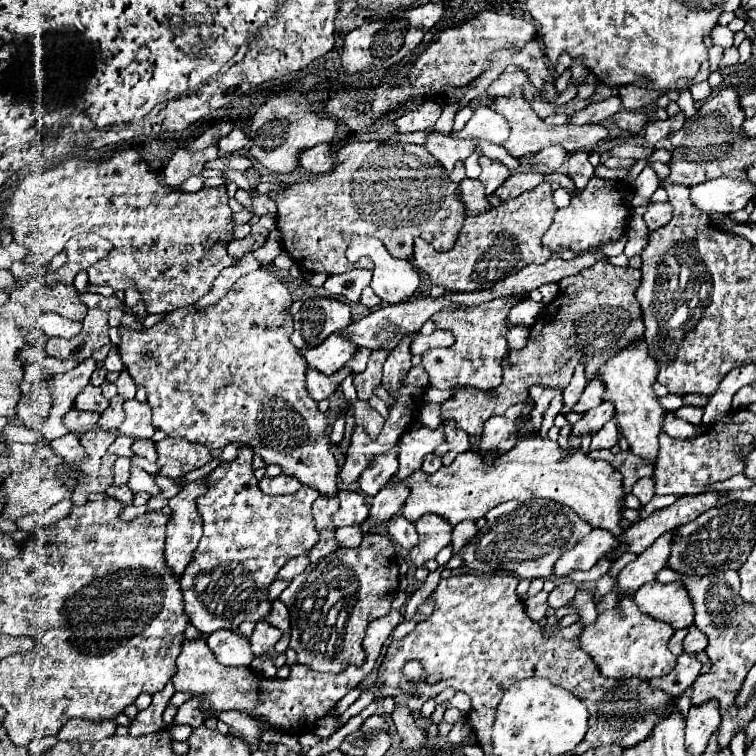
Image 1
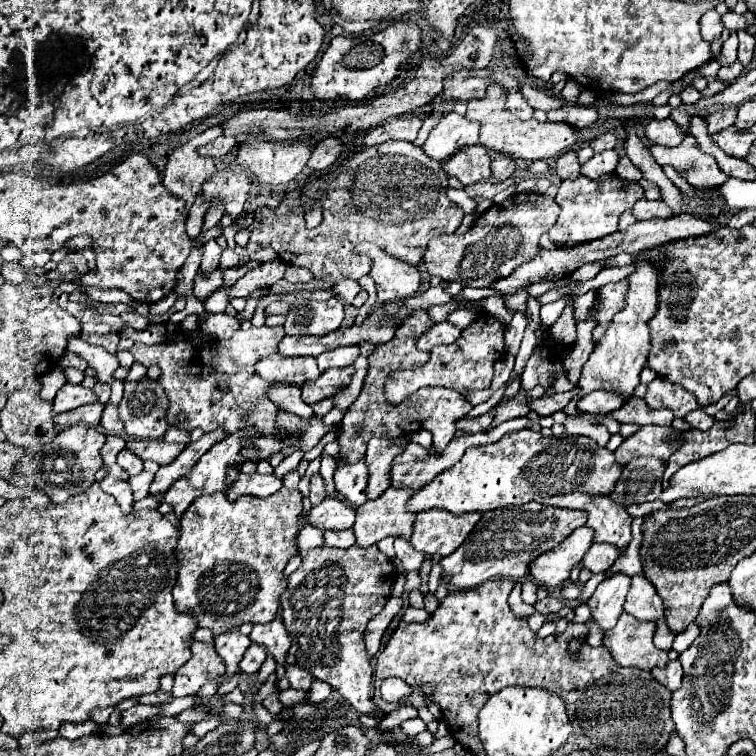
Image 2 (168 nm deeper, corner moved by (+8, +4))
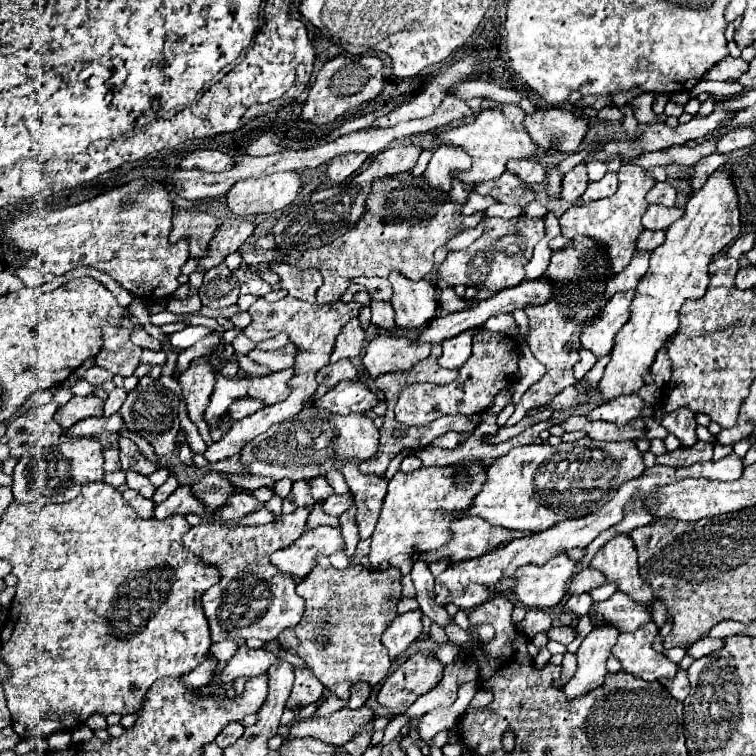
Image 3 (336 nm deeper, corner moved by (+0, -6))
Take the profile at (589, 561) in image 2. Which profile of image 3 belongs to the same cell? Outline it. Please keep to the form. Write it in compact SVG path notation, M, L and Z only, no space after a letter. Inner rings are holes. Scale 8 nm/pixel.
M585 568L585 570L579 570L577 574L573 574L573 580L569 582L569 588L567 592L573 596L573 594L583 594L583 592L589 592L597 586L603 586L605 584L605 576L601 576L599 570L593 570L593 568Z

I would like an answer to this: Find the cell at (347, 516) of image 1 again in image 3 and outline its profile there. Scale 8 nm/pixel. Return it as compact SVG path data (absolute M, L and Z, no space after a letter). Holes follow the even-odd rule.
M317 526L315 530L305 532L289 548L277 550L271 556L271 560L283 574L289 574L295 582L301 582L305 576L309 576L311 568L317 564L315 558L319 554L331 556L333 552L339 552L343 548L345 544L339 528Z

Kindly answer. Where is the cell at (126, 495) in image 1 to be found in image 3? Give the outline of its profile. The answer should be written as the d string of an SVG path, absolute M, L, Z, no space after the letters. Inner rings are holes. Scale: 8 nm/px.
M127 490L127 492L123 492L123 498L125 498L125 502L139 514L139 518L151 518L151 516L153 516L155 504L153 504L151 500L143 498L139 492Z

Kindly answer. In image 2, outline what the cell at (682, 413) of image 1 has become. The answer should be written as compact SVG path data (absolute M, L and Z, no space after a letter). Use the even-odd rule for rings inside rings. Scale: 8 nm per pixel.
M697 408L697 410L693 410L693 412L689 412L689 414L685 416L685 422L689 422L689 424L691 424L691 428L699 428L699 430L709 430L709 428L713 426L715 418L707 416L707 414L703 412L703 408Z

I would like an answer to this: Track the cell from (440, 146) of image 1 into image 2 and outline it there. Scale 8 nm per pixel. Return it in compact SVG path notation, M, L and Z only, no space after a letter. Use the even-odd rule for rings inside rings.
M465 146L465 150L459 150L449 158L449 162L441 162L447 176L455 176L461 180L461 184L471 186L475 182L487 180L491 176L489 172L489 156L485 146Z

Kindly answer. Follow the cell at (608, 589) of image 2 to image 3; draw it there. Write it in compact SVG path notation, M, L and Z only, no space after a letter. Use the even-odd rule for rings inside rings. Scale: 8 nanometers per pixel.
M599 626L587 634L577 650L577 672L563 688L565 696L577 698L585 692L599 688L607 676L607 658L611 656L611 648L617 642L619 632L613 626Z

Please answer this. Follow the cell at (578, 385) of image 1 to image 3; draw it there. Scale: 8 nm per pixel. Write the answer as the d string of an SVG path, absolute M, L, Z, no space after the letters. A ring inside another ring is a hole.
M635 290L617 292L611 296L603 312L597 318L593 318L589 326L583 326L583 332L581 332L583 348L591 350L597 358L611 352L617 332L629 320L629 304L633 296L635 296Z

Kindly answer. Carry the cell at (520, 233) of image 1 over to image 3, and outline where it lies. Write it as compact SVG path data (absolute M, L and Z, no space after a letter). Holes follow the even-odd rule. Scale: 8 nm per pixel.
M517 216L511 220L503 218L483 218L483 234L465 250L449 252L445 262L441 264L441 278L451 286L481 286L491 292L499 292L503 288L513 288L523 282L525 270L523 266L531 260L535 244L545 236L543 218L527 218Z

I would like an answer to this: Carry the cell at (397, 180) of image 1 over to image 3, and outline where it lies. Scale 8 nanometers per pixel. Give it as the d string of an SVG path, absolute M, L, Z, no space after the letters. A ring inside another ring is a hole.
M409 172L397 174L393 178L387 180L379 180L373 184L373 192L369 196L369 204L367 204L367 212L365 216L355 224L353 230L349 230L347 234L343 234L343 242L333 242L329 246L317 248L317 250L285 250L287 254L287 262L295 264L299 268L315 268L323 274L323 286L317 290L317 304L335 304L339 302L339 298L345 294L345 290L349 288L351 280L357 276L379 276L379 278L387 278L391 270L401 272L405 278L409 280L421 280L425 278L431 268L433 268L433 252L447 244L451 236L455 236L461 230L467 228L475 228L483 214L473 214L473 216L463 216L461 214L461 204L453 204L449 202L447 194L433 190L431 186L427 186L421 176L413 178Z

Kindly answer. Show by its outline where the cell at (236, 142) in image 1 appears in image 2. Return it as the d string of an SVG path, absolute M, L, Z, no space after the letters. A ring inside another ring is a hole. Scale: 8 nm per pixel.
M219 136L215 142L201 146L197 152L201 156L225 156L227 152L231 152L237 146L237 138L235 136Z

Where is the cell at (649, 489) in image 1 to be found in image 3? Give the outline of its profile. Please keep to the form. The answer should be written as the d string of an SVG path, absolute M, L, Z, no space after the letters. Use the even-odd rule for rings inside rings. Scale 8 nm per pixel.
M731 452L729 456L717 460L717 462L705 462L705 464L693 464L689 468L681 468L681 470L675 470L675 468L669 468L669 466L659 466L655 464L653 468L647 468L643 472L643 476L635 478L635 480L629 480L625 482L615 498L611 498L601 510L589 514L589 516L583 516L583 518L573 518L573 520L565 520L565 522L559 522L555 524L553 528L549 530L543 530L543 532L535 532L533 536L527 536L527 538L519 538L519 540L513 540L511 544L507 544L505 548L501 550L495 550L491 554L485 554L481 558L475 558L475 560L465 560L465 562L457 562L457 564L451 564L443 574L439 574L435 578L435 604L439 606L447 606L447 604L455 604L459 606L461 610L471 610L479 604L483 604L485 600L491 598L491 594L503 594L507 592L507 588L511 588L515 582L511 578L511 574L519 568L519 566L525 566L525 564L545 564L549 558L565 552L567 548L585 548L589 546L603 530L611 528L613 524L617 524L621 518L623 518L623 508L625 504L631 500L631 496L635 496L637 492L641 494L641 498L649 496L651 492L657 490L657 486L665 486L665 484L673 484L677 480L683 480L683 478L709 478L709 480L723 480L723 482L731 482L731 480L739 480L743 476L743 458L739 458L735 452Z

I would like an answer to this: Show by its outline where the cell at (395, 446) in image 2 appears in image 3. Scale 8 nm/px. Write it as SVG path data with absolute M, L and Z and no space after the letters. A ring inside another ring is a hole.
M345 464L343 476L353 492L353 500L357 504L357 528L359 528L359 540L365 540L373 534L377 516L381 512L381 504L385 498L387 480L373 476L373 474L361 474L357 466Z

